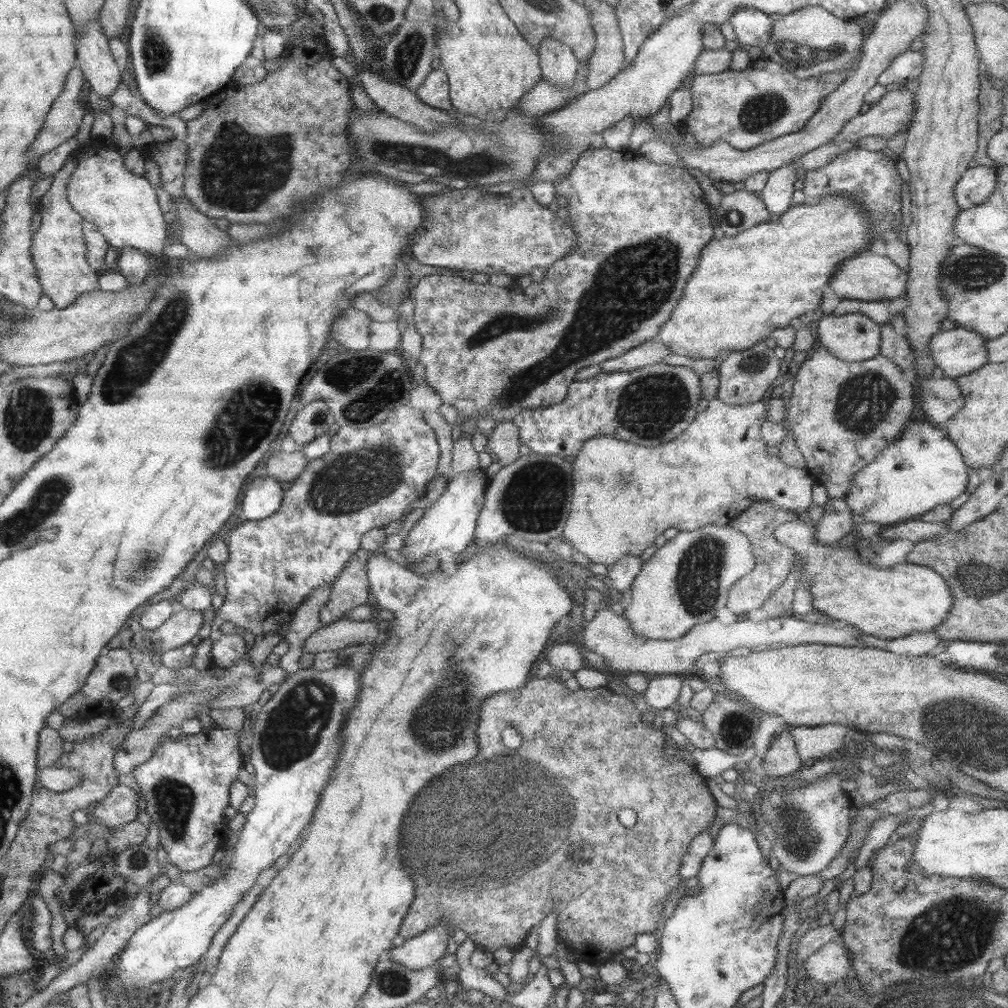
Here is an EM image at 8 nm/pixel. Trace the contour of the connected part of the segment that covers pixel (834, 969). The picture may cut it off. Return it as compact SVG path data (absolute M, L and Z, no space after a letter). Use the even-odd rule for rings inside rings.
M827 942L803 962L807 974L824 984L835 983L846 978L851 970L850 949L842 942Z

